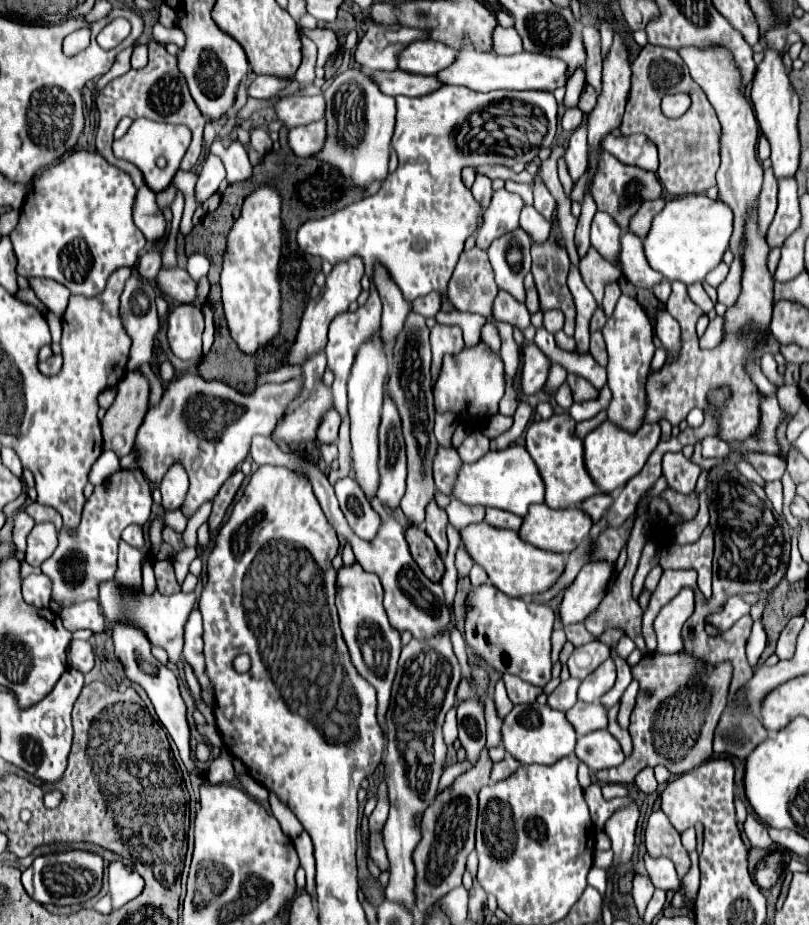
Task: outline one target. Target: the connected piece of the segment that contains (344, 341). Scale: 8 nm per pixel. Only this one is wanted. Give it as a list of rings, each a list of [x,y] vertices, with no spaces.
[[[373,286],[371,288],[371,298],[365,306],[357,308],[355,312],[345,312],[335,316],[331,326],[329,326],[329,342],[325,346],[325,354],[327,354],[327,368],[335,376],[335,380],[331,384],[331,392],[333,392],[333,400],[335,400],[335,406],[337,406],[341,416],[347,414],[347,378],[349,378],[357,348],[377,332],[379,320],[381,320],[381,300],[379,300],[379,294]]]

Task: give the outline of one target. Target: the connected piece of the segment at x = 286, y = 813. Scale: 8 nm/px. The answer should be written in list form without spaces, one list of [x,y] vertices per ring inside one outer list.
[[[275,794],[269,796],[269,804],[271,804],[273,816],[275,816],[277,822],[281,824],[281,830],[283,830],[287,836],[297,838],[297,836],[303,832],[303,826],[301,826],[301,822],[297,820],[297,816],[295,816]]]

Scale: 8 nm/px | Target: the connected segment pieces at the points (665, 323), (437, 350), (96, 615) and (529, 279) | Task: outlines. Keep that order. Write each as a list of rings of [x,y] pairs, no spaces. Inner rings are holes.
[[[669,312],[657,314],[657,336],[667,350],[669,358],[677,358],[681,350],[681,328],[679,322]]]
[[[441,326],[431,328],[431,346],[433,346],[433,382],[437,380],[441,360],[445,354],[459,354],[463,350],[463,336],[459,326]]]
[[[81,602],[81,604],[71,604],[67,606],[61,614],[61,622],[65,624],[67,630],[75,632],[81,628],[89,628],[93,632],[103,632],[105,618],[101,616],[101,608],[97,602]]]
[[[525,276],[525,304],[527,304],[527,310],[531,314],[535,314],[539,310],[539,296],[537,296],[537,288],[533,284],[533,276]]]

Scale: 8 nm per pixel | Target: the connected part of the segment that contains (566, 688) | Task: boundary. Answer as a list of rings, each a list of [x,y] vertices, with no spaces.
[[[569,678],[567,682],[561,682],[555,692],[549,694],[549,706],[561,712],[567,712],[569,708],[573,708],[573,704],[577,702],[577,688],[579,688],[581,680],[579,678]]]

